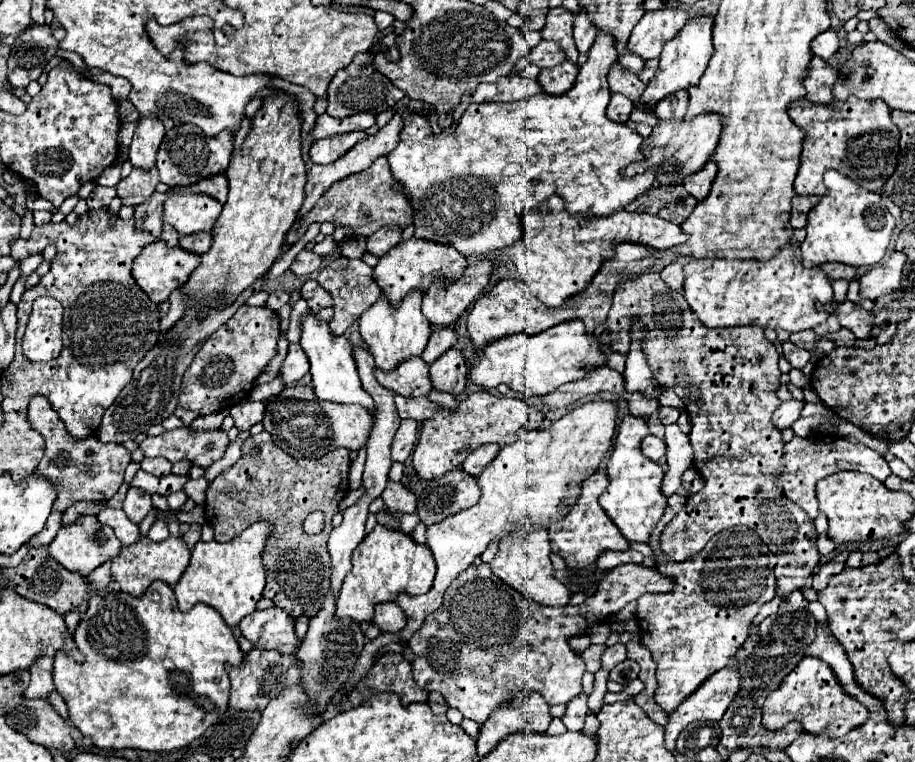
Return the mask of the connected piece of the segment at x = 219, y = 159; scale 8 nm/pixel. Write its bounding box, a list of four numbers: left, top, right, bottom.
[157,124,235,188]

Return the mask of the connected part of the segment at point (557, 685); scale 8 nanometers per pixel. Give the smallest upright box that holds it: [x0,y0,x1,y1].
[407,564,675,724]

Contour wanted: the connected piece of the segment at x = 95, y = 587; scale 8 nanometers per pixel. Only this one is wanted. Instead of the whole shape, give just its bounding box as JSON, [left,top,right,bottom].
[87,562,113,592]

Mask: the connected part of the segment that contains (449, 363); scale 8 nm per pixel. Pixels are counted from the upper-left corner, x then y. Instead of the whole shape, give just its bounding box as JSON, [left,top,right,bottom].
[431,348,467,398]

